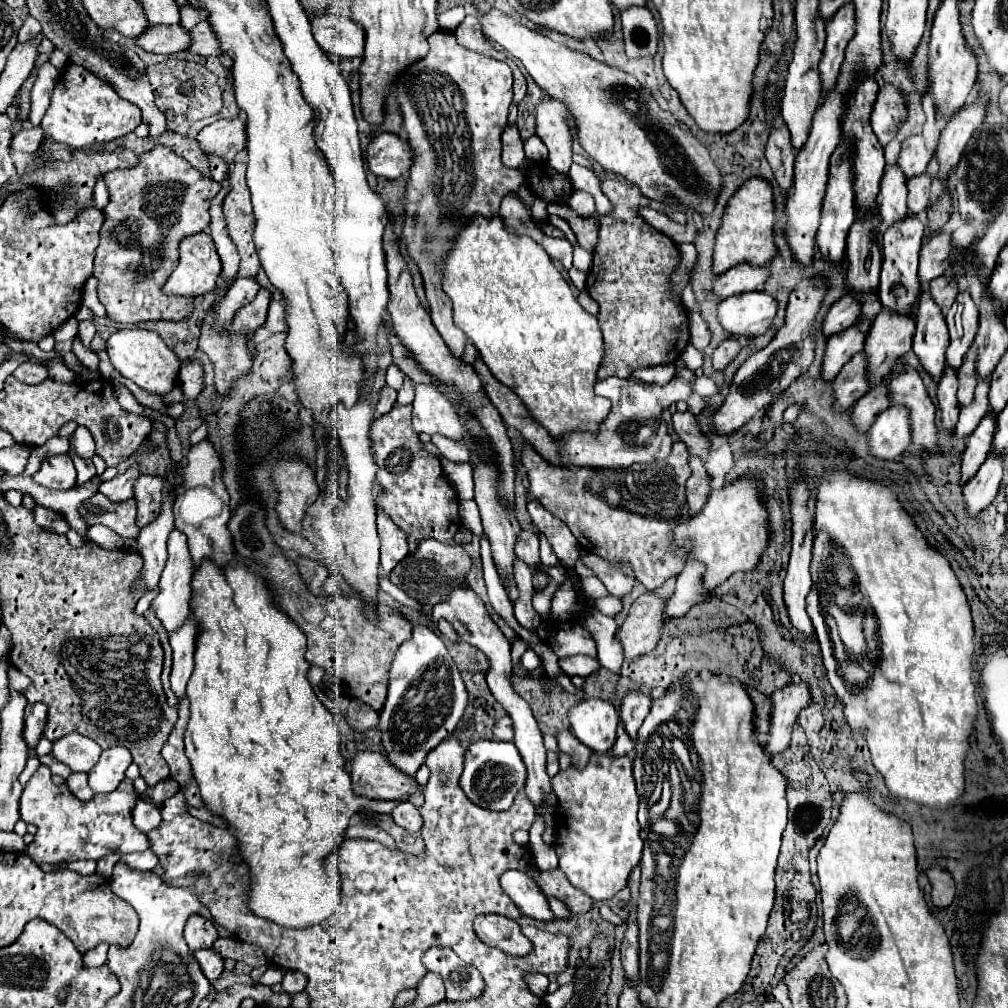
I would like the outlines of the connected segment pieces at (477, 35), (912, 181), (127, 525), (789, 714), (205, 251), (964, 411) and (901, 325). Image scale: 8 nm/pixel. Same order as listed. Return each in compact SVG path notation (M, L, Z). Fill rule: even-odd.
M466 15L466 19L456 27L454 35L456 35L458 43L460 43L460 45L464 45L466 49L476 51L476 53L486 53L486 55L490 55L490 57L500 59L500 57L498 57L498 53L500 53L500 51L496 51L492 45L486 45L488 41L484 39L482 25L478 23L478 19L476 19L476 17ZM478 45L480 45L480 47L478 47ZM482 45L486 45L486 47L482 47ZM492 51L494 51L494 53L492 53Z
M922 173L908 179L908 209L912 215L918 215L928 207L930 183L932 183L930 173Z
M96 493L82 503L82 517L88 525L112 527L112 531L124 539L134 539L140 531L136 525L134 499L128 499L124 503L110 503L102 493Z
M792 681L782 689L776 689L772 693L772 727L770 727L770 743L766 745L768 755L776 755L784 751L790 743L792 727L796 725L796 719L804 707L808 707L812 695L810 687L804 681Z
M196 233L182 241L178 267L164 285L166 293L200 297L216 287L220 273L218 253L210 235Z
M980 379L976 385L974 401L960 409L960 419L956 425L958 437L968 437L980 423L980 419L990 411L988 405L988 391L990 391L990 379Z
M882 305L882 311L874 319L864 345L864 353L870 359L870 385L878 385L878 381L882 381L886 373L890 373L890 367L896 365L894 361L898 361L912 349L912 335L916 329L914 313L916 307L912 309L912 313L898 315Z

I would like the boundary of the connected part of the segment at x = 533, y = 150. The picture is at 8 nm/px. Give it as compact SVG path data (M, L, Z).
M537 136L528 138L524 143L525 155L536 162L545 161L548 158L548 150L541 139Z

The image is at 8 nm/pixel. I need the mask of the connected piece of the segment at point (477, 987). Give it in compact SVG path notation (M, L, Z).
M430 947L422 963L426 971L442 977L446 987L448 1001L468 1001L478 997L482 991L482 975L472 965L464 965L464 961L454 955L452 949L446 947Z

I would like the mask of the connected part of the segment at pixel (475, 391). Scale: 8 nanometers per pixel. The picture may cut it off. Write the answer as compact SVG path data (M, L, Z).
M392 229L384 231L384 253L386 253L386 271L388 271L388 291L390 291L388 313L392 317L394 331L398 333L402 343L412 351L412 357L416 357L416 361L422 365L422 369L426 369L438 381L446 381L446 383L458 387L458 391L464 395L470 413L480 419L482 427L486 429L486 433L488 433L488 437L494 445L496 461L498 461L498 467L500 467L500 473L502 473L502 485L498 487L498 497L508 509L514 509L514 453L512 453L512 443L506 435L506 427L504 427L504 421L502 421L498 409L482 395L482 391L480 391L482 383L480 383L478 375L474 373L474 369L470 365L458 363L452 357L446 343L442 341L440 333L434 329L428 311L422 307L422 303L416 297L414 285L412 285L412 275L408 271L408 265L406 265L404 257L400 255L400 247L396 245L396 235L394 235Z

